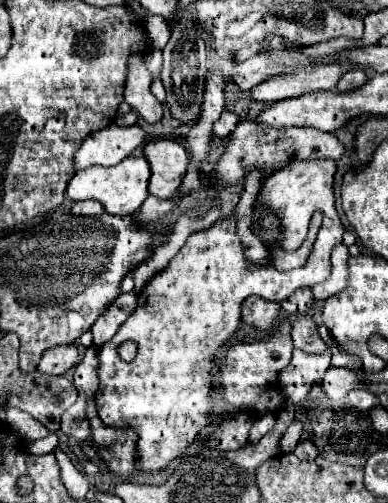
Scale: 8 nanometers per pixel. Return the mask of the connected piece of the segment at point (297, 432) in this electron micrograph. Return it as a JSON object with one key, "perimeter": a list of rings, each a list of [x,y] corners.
{"perimeter":[[[293,422],[293,424],[285,430],[285,434],[283,434],[283,438],[281,438],[281,450],[283,450],[283,452],[293,452],[293,448],[297,446],[301,434],[303,434],[301,424],[299,424],[299,422]]]}

